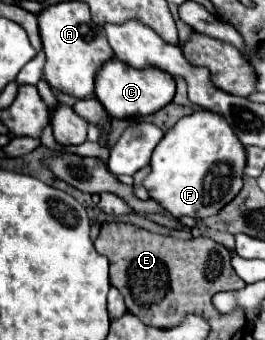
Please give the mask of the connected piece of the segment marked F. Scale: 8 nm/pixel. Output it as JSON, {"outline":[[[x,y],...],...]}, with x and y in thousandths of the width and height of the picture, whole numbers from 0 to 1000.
{"outline":[[[758,324],[683,347],[592,424],[570,459],[570,506],[540,529],[562,582],[585,588],[653,641],[789,641],[864,600],[917,535],[925,435],[849,359],[811,329]]]}

